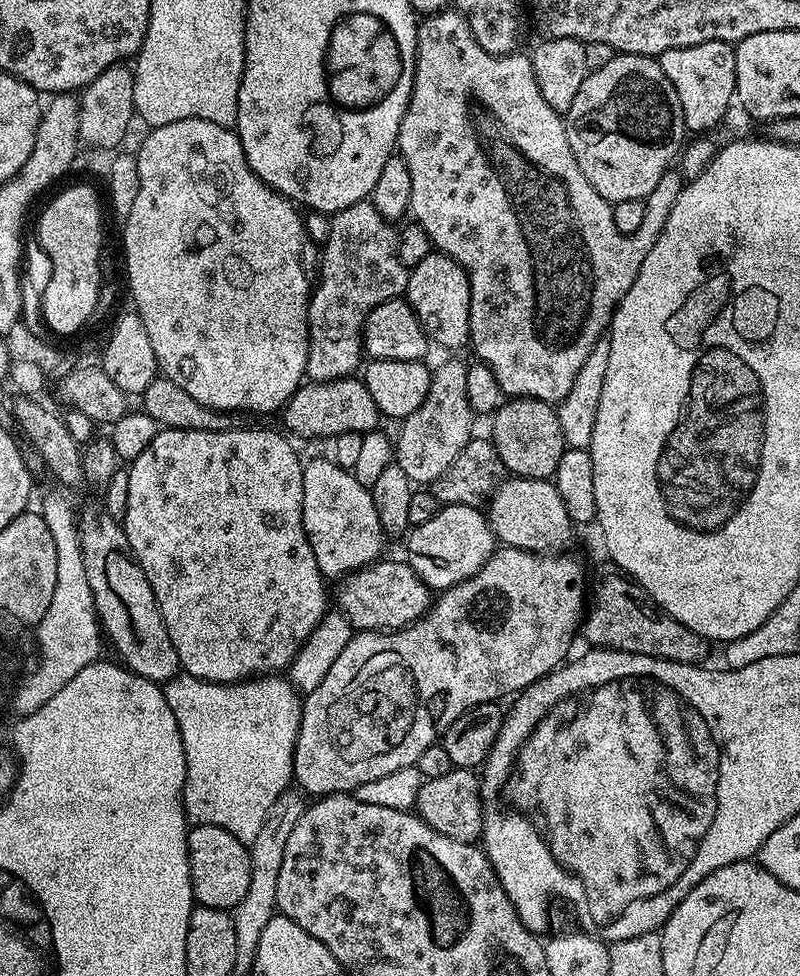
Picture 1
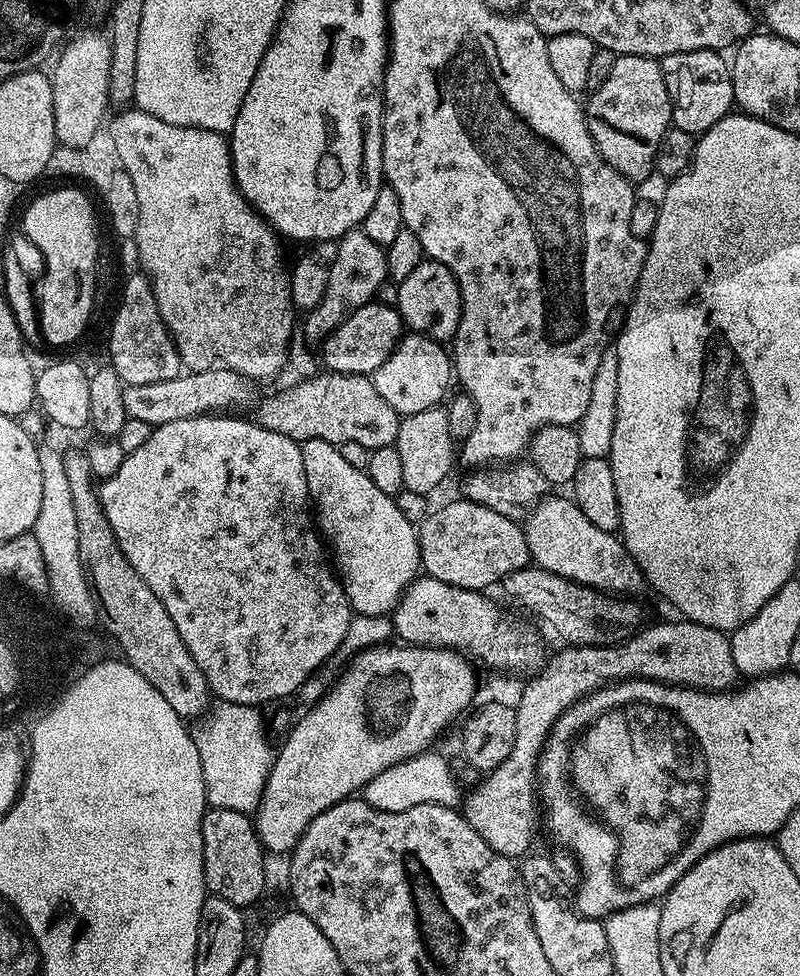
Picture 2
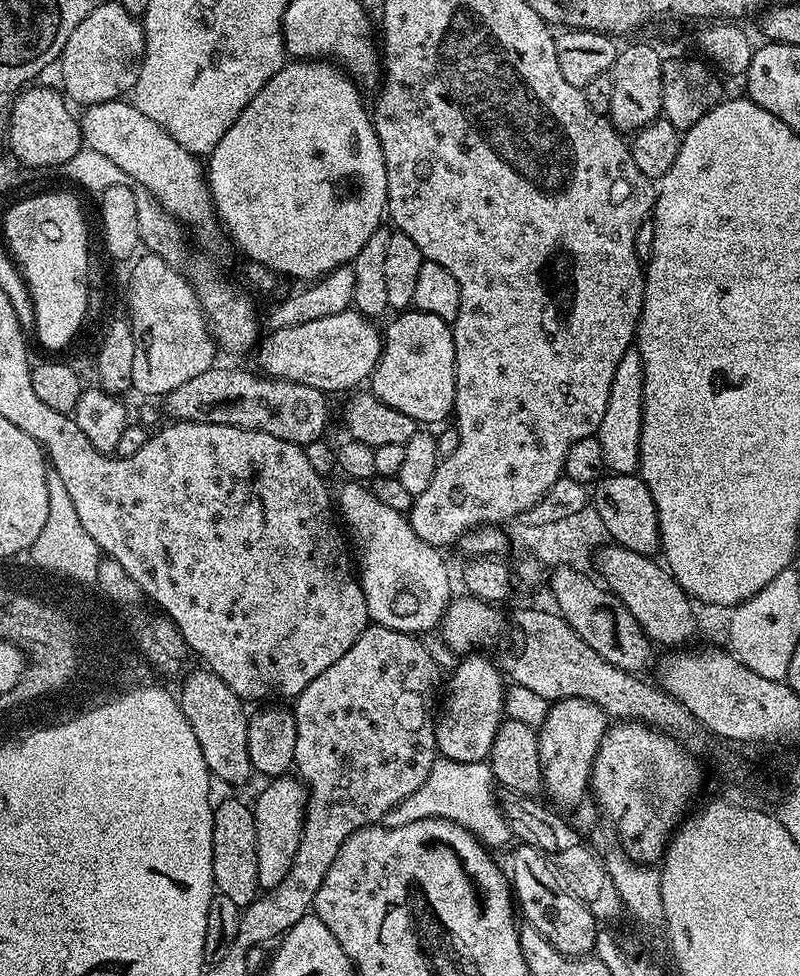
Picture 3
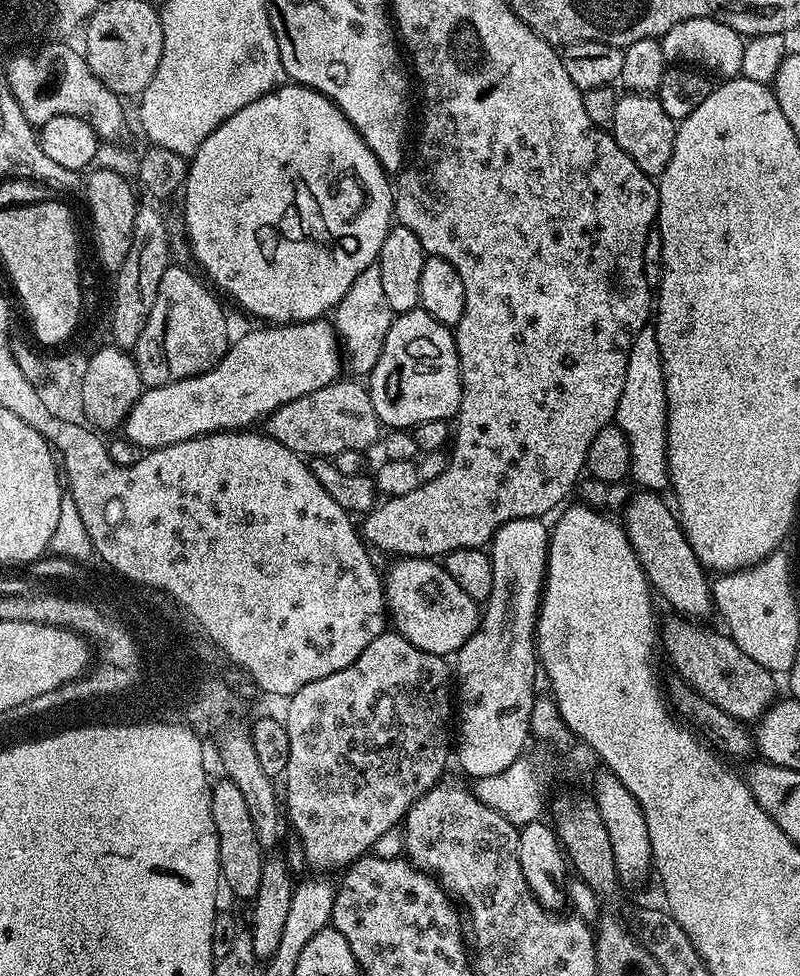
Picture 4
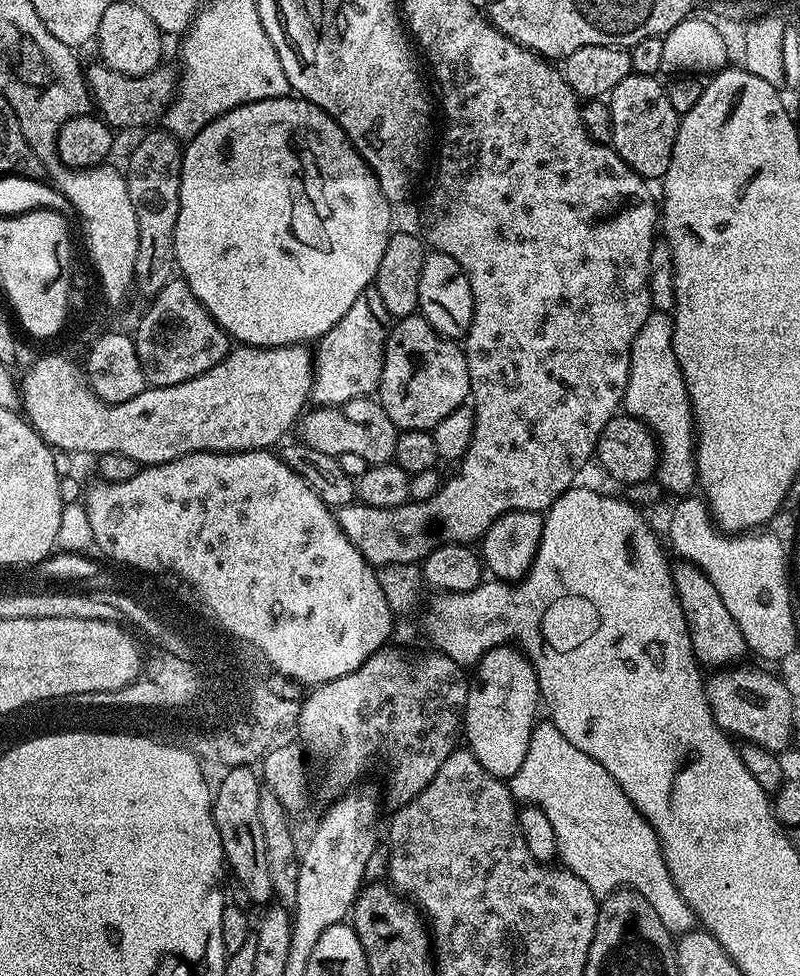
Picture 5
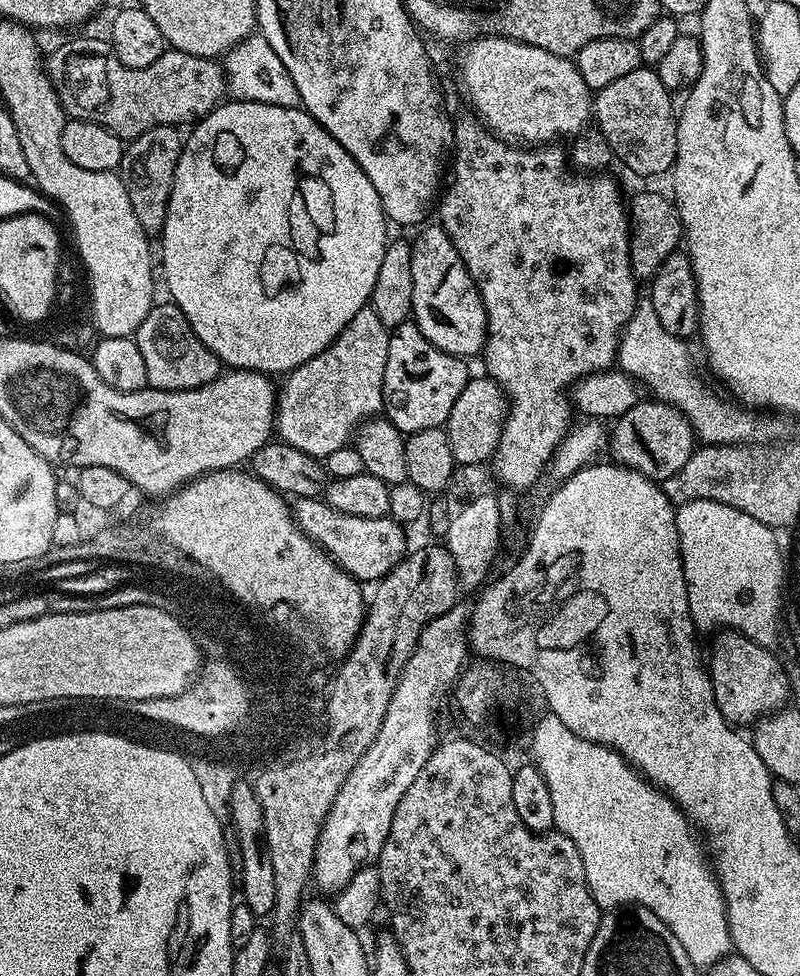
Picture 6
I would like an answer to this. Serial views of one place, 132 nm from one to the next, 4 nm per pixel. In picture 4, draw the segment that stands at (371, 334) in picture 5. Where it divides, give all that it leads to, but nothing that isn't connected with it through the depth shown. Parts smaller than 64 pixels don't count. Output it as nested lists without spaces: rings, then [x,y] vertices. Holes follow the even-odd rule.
[[[379,263],[371,264],[362,270],[358,278],[354,278],[354,286],[346,290],[346,294],[334,309],[334,327],[342,345],[346,364],[353,368],[355,375],[367,377],[378,362],[378,354],[382,354],[382,346],[386,346],[386,334],[390,334],[390,326],[394,314],[390,310],[390,301],[382,287],[382,274]]]

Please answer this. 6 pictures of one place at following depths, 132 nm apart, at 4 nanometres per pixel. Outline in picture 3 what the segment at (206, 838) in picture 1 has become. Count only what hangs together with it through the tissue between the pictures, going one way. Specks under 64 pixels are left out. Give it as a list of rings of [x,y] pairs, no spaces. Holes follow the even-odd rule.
[[[224,800],[212,810],[214,838],[212,839],[212,883],[221,896],[230,898],[241,910],[255,902],[261,891],[258,882],[258,846],[254,830],[254,814],[249,805],[240,800]]]

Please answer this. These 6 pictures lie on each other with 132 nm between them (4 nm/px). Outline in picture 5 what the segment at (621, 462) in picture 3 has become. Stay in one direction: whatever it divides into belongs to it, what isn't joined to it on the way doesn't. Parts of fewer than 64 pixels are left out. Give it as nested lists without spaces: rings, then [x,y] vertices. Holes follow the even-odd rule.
[[[653,310],[642,322],[642,330],[632,343],[630,350],[630,374],[624,391],[623,411],[627,415],[638,418],[652,431],[658,445],[658,463],[655,479],[659,480],[660,487],[665,493],[673,492],[673,497],[684,498],[689,495],[691,488],[697,487],[696,478],[696,425],[692,415],[692,403],[686,390],[686,382],[682,370],[678,366],[678,358],[674,354],[672,341],[672,318],[669,313]]]

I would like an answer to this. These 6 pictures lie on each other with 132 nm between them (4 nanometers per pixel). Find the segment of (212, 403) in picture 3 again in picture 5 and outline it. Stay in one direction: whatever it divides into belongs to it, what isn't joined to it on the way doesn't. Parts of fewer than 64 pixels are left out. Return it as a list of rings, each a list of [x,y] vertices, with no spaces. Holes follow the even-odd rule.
[[[363,396],[341,404],[338,408],[316,406],[311,410],[305,411],[298,420],[299,439],[306,446],[335,457],[358,454],[369,466],[387,464],[395,457],[398,429],[380,405],[379,399]]]

